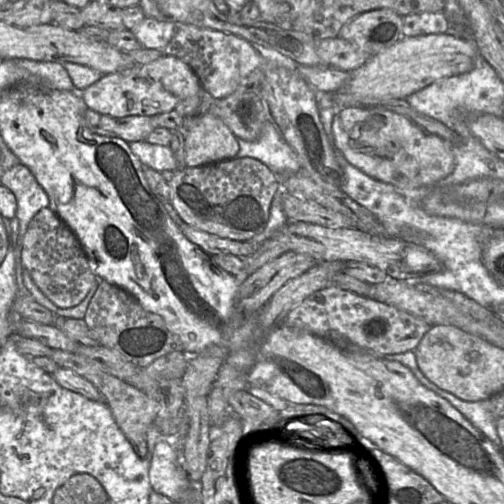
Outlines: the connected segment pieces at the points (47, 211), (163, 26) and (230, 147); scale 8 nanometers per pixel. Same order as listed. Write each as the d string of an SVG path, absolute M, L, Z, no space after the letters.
M49 207L39 210L29 222L22 241L21 262L39 290L60 308L77 306L97 281L79 240Z
M146 17L130 29L143 49L163 50L173 37L177 23Z
M205 113L184 134L184 152L186 166L199 167L235 158L239 142L220 118Z

